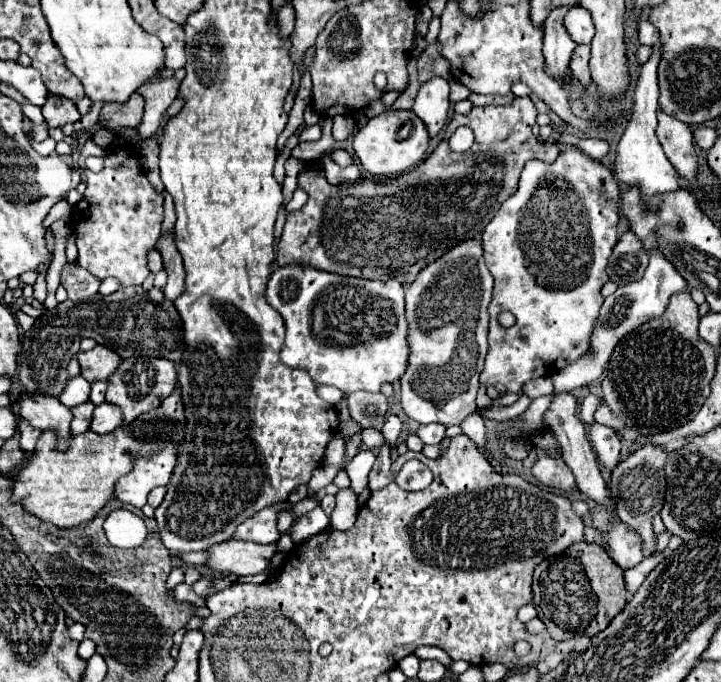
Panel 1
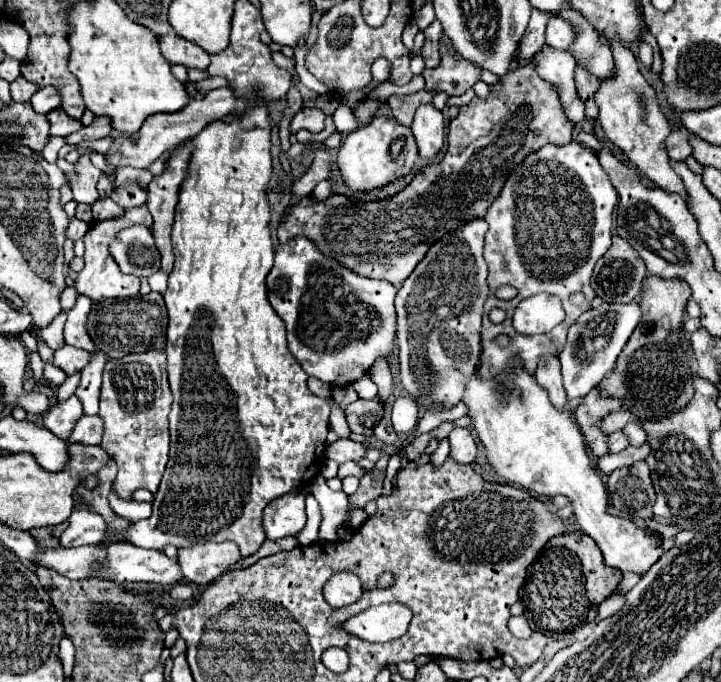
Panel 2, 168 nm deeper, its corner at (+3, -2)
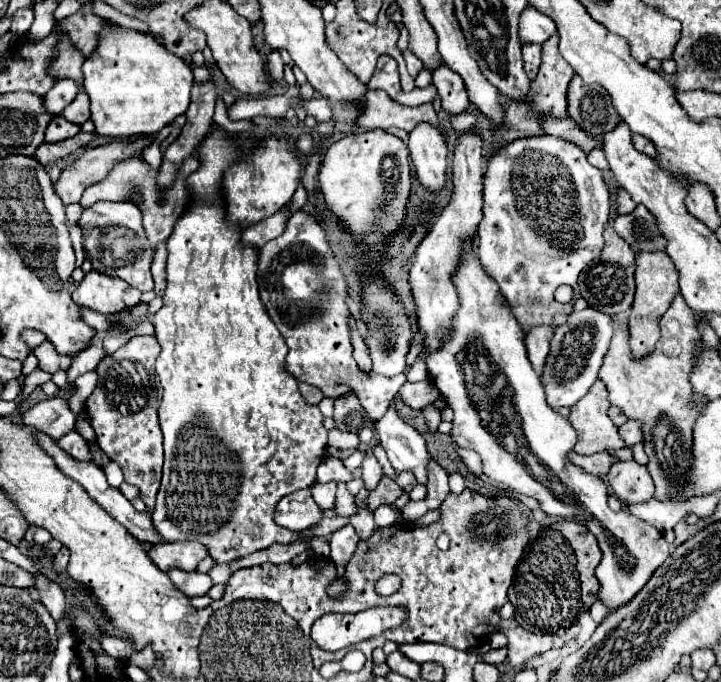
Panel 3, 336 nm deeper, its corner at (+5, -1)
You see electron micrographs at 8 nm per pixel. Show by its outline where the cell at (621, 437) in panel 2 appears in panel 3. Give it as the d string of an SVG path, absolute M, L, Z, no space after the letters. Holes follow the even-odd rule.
M628 420L626 424L622 424L618 428L618 434L622 436L624 440L624 446L632 446L632 444L638 444L642 442L642 432L640 432L640 424L634 422L634 420Z

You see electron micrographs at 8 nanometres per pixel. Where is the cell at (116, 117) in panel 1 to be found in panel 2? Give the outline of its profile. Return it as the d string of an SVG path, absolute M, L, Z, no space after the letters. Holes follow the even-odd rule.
M94 117L94 123L84 127L82 131L74 132L65 137L65 142L68 145L75 145L81 140L94 141L94 139L102 139L108 137L112 133L112 125L108 117Z

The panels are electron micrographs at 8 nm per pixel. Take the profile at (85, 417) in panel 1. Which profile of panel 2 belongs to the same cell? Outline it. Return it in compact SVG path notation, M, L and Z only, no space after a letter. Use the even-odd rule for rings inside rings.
M70 395L70 399L50 405L50 409L48 409L48 413L44 413L42 421L44 421L44 427L50 429L56 437L68 439L68 435L72 433L76 421L80 417L82 417L82 403L76 395Z

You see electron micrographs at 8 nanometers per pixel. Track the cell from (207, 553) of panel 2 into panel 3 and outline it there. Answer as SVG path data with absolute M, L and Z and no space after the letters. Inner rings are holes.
M162 542L150 550L150 558L160 570L182 568L194 572L196 566L210 556L210 550L198 542Z

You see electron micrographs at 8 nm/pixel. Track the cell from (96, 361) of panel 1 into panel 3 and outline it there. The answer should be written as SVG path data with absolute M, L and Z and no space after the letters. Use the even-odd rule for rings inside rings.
M44 342L38 348L34 348L34 354L38 358L38 368L44 372L50 372L50 374L54 374L58 370L68 370L72 364L72 356L58 354L50 342Z

